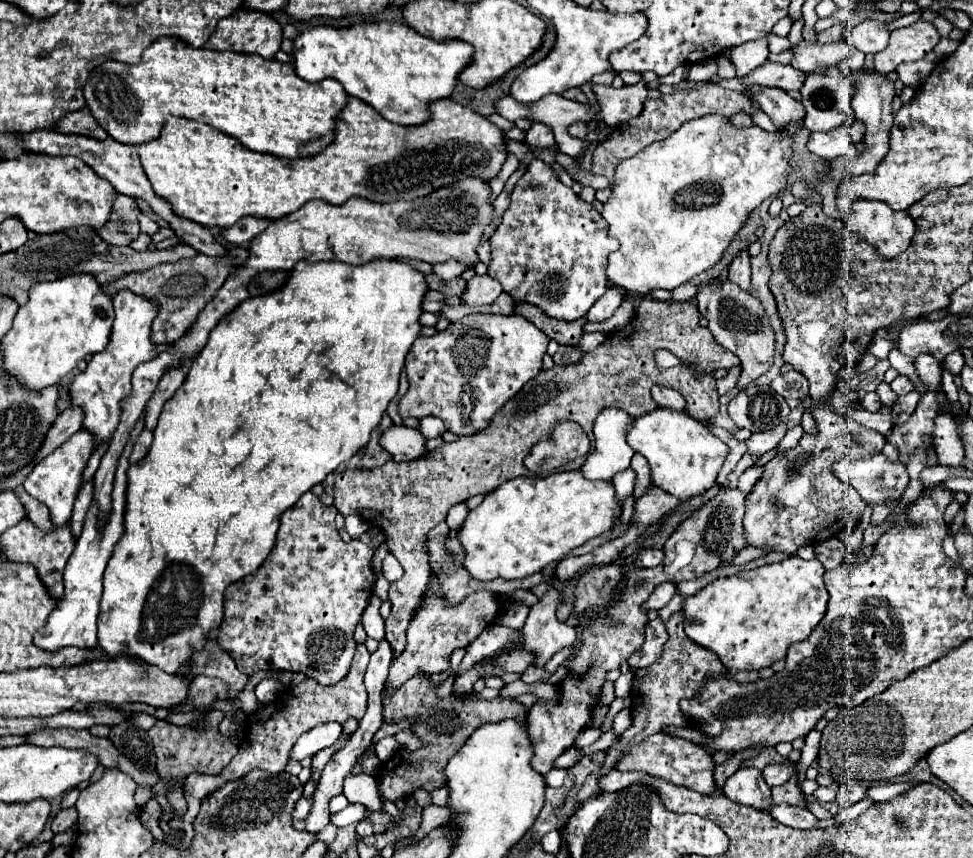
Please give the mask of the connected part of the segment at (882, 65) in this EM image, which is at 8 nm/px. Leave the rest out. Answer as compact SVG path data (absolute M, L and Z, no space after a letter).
M919 20L911 26L897 28L891 32L889 46L875 54L875 70L879 74L895 72L901 62L921 60L941 40L937 28L931 22Z

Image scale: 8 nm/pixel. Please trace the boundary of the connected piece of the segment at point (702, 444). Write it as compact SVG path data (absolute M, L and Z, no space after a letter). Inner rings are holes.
M657 408L633 422L627 434L629 446L641 452L651 464L651 482L675 496L679 502L687 502L705 494L717 480L717 474L729 454L729 448L713 436L707 426L685 412L671 408Z

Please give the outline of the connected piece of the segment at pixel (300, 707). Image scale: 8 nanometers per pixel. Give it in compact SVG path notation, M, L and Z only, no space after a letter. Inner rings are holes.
M357 644L357 652L353 656L353 664L349 674L339 680L333 686L321 686L315 678L305 678L303 682L299 682L297 686L293 686L287 694L283 694L279 700L271 702L271 704L257 704L257 710L249 714L247 718L247 732L245 732L245 740L239 746L239 754L237 758L231 760L231 764L219 774L219 776L205 776L205 774L189 774L185 778L185 790L189 790L189 794L185 794L189 810L185 814L183 822L183 830L187 834L191 834L191 822L195 818L197 804L209 796L213 790L217 790L219 786L223 786L227 780L237 780L241 776L245 776L249 770L253 768L263 768L269 770L273 774L283 772L287 762L289 762L289 754L299 736L309 732L309 728L321 726L325 722L339 722L343 724L349 718L361 718L367 710L367 691L364 685L364 676L369 663L371 653L365 648L364 644Z

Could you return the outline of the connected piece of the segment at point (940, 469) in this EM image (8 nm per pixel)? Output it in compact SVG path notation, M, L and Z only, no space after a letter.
M937 464L937 468L925 468L921 474L921 480L927 486L929 486L929 480L935 480L935 484L939 484L939 482L945 482L947 478L949 478L949 470L939 464Z

